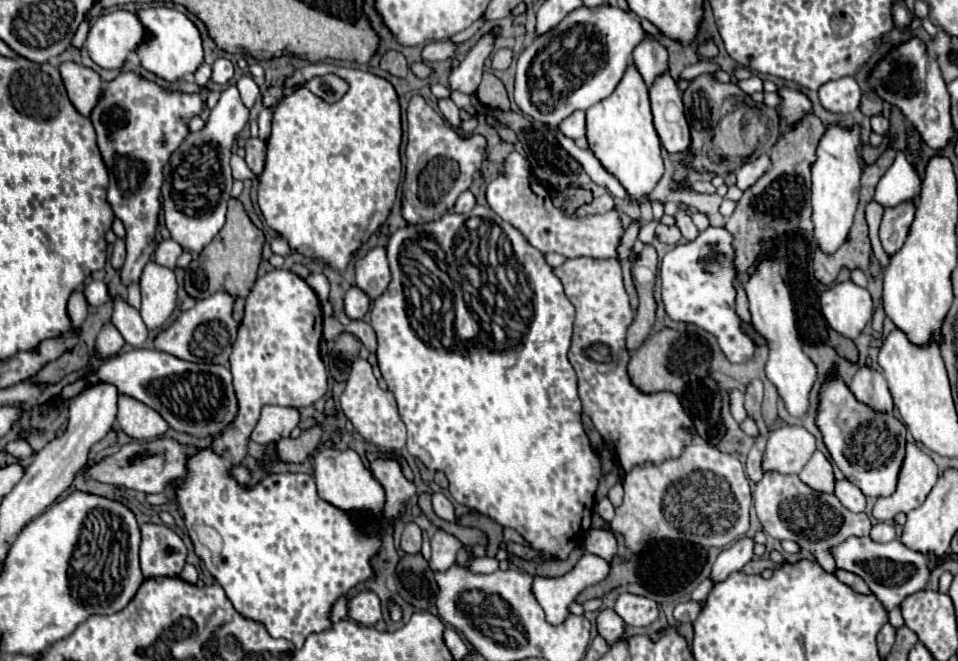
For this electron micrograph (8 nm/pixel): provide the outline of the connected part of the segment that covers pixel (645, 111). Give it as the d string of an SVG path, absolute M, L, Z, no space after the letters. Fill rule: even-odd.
M629 66L615 92L593 104L587 110L587 144L603 168L613 174L627 192L627 200L633 204L645 204L651 190L663 176L661 140L653 130L653 116L649 110L649 90L635 70Z

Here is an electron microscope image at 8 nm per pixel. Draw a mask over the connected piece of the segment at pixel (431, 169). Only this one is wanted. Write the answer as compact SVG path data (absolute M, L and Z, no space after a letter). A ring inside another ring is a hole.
M413 96L407 108L407 166L403 182L403 218L407 224L433 222L449 212L461 192L473 184L473 176L481 170L487 140L481 134L459 136L423 96Z

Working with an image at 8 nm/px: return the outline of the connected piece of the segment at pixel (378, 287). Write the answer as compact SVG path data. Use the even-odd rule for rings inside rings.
M373 248L369 250L355 266L355 276L357 276L357 286L371 298L379 298L389 282L391 282L391 272L385 256L385 248Z

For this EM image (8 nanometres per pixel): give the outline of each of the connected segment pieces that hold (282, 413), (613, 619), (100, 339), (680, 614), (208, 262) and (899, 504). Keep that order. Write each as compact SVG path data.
M265 406L251 434L251 440L257 444L279 442L281 438L287 438L291 434L297 422L299 422L299 410L283 406Z
M603 610L599 616L597 616L597 628L599 628L599 634L609 642L609 644L615 644L619 640L619 636L623 634L623 620L617 616L615 610Z
M107 322L107 324L103 326L103 330L99 332L99 336L97 336L95 348L99 350L99 354L101 354L103 358L107 358L107 356L115 356L123 344L125 344L125 340L121 338L119 330L117 330L111 322Z
M695 600L683 602L683 604L679 604L679 606L675 608L673 616L675 616L675 620L681 622L681 624L685 624L685 622L695 622L695 618L697 618L699 612L701 612L701 608L703 608L701 602L695 602Z
M231 198L229 206L227 206L225 226L219 230L217 238L213 238L213 242L209 242L209 246L205 246L205 250L197 258L197 266L207 278L209 294L215 294L217 290L225 290L227 294L233 294L235 298L239 298L239 296L243 298L255 282L263 244L265 244L263 232L253 226L253 222L245 214L241 202Z
M907 442L907 456L905 456L905 462L903 462L903 468L899 472L899 482L897 482L897 490L893 496L889 498L879 498L877 504L873 506L873 516L879 520L879 522L893 522L893 516L899 514L899 512L909 512L909 510L915 510L917 506L921 506L921 502L925 502L927 494L931 492L933 484L937 482L937 466L935 462L931 460L931 456L927 452L923 452L921 448L917 448L915 444Z

